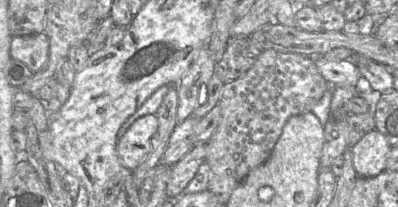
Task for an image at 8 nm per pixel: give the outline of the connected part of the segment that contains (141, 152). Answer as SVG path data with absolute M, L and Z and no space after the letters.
M148 114L137 119L117 142L117 154L123 166L135 170L146 158L151 140L158 130L158 118Z

